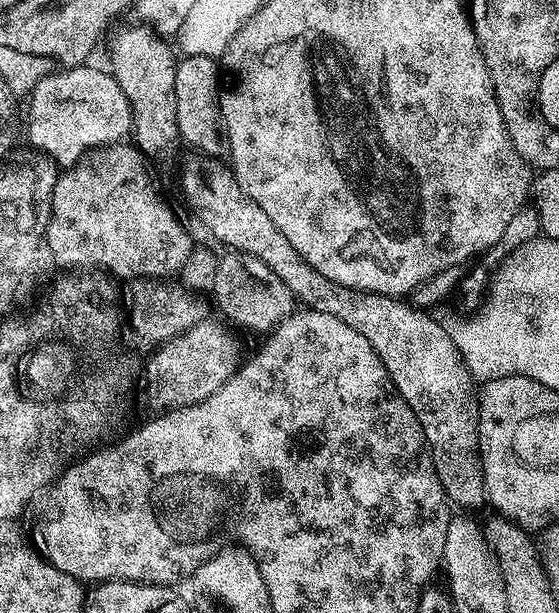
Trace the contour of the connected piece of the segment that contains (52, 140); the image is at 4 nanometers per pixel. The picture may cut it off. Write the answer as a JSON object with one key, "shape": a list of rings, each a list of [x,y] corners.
{"shape":[[[92,63],[75,65],[73,69],[60,69],[44,73],[40,82],[30,91],[28,101],[28,141],[33,150],[45,153],[57,166],[67,167],[83,157],[89,149],[99,145],[115,145],[133,132],[132,108],[111,72],[95,69]]]}

